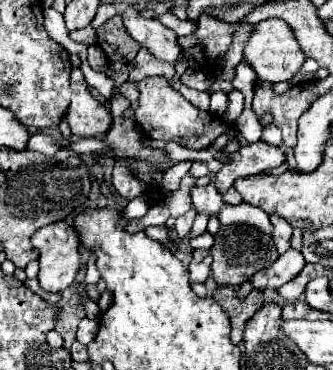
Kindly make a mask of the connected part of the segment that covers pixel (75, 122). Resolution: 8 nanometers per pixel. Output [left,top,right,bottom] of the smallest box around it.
[66,67,112,137]

